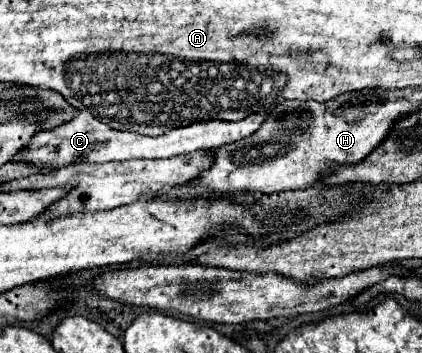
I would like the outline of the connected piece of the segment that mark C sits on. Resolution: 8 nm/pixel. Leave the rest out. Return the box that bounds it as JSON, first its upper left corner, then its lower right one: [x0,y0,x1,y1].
[16,111,266,169]

